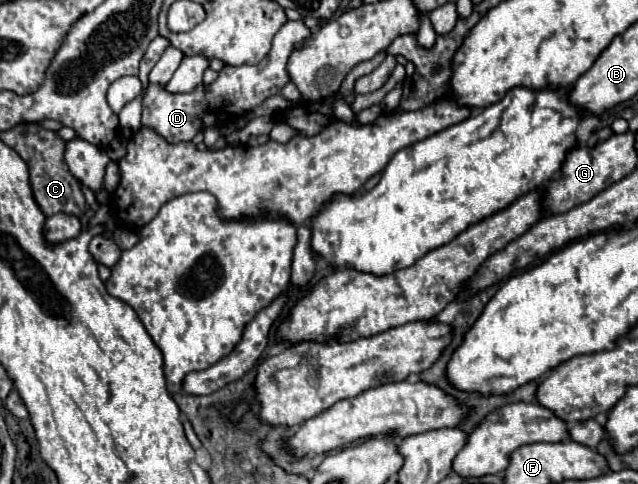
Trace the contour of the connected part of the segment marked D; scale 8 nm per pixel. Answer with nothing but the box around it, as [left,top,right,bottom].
[142,22,310,144]

